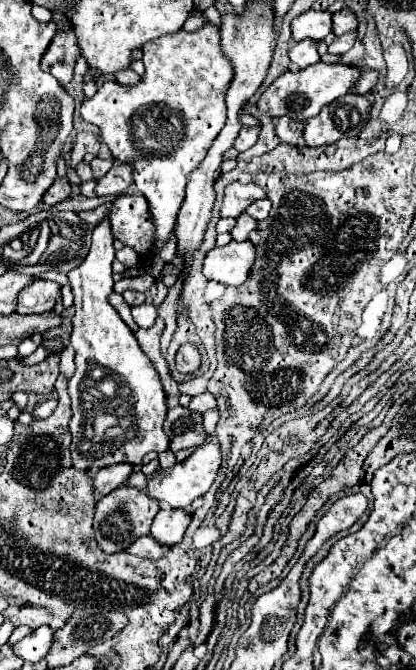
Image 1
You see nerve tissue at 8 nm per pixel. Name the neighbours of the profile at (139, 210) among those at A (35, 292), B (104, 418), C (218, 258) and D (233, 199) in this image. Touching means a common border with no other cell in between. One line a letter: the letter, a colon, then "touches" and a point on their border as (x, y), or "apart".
A: apart
B: touches (110, 227)
C: apart
D: apart

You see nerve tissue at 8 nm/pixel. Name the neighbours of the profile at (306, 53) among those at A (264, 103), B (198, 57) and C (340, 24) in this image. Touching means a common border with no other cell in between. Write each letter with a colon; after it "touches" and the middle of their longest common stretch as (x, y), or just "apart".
A: touches (306, 67)
B: apart
C: apart

